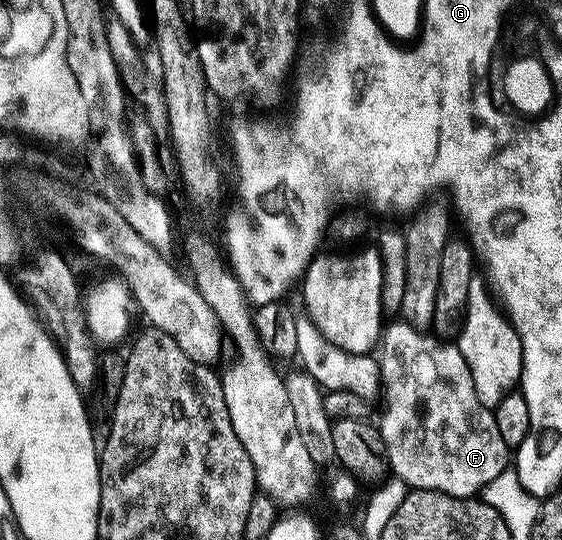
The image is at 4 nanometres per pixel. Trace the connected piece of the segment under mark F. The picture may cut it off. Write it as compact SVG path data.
M403 321L391 323L394 324L383 332L382 353L378 357L386 399L388 395L386 411L378 426L387 446L389 470L410 489L441 491L462 500L475 496L510 463L510 448L498 433L493 408L478 401L478 393L474 393L474 377L470 377L470 369L459 346L439 343L432 333L415 331Z

